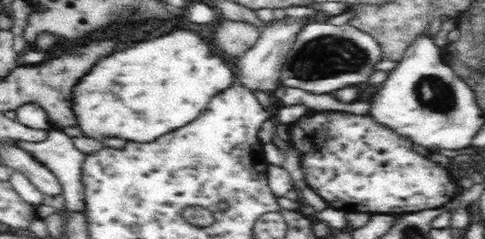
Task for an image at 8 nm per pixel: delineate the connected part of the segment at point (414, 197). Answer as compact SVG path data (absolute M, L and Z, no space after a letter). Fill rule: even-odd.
M310 110L288 127L289 142L299 150L300 165L307 186L315 190L334 209L345 213L393 214L439 208L458 196L458 184L447 170L417 154L407 138L388 126L377 124L371 116L349 112Z

